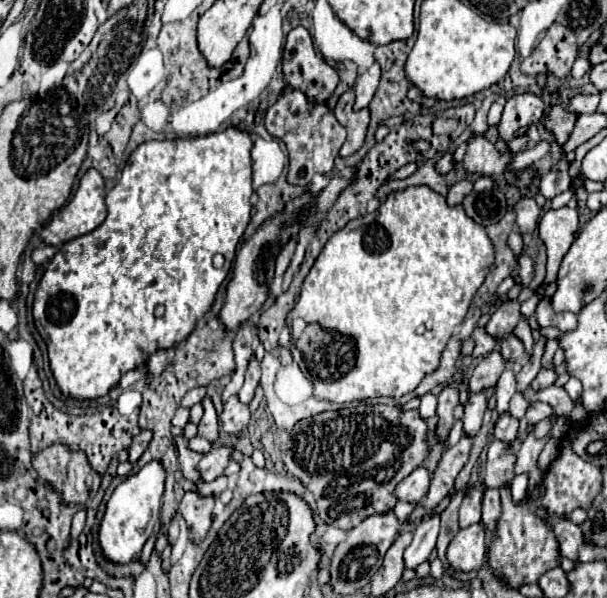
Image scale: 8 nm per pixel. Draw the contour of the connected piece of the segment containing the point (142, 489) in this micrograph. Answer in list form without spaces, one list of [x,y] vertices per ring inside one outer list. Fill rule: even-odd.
[[[149,461],[135,475],[129,475],[113,493],[107,503],[99,527],[99,543],[103,555],[115,563],[129,563],[141,555],[145,541],[151,537],[155,525],[159,523],[161,497],[165,491],[165,469],[159,461]]]

